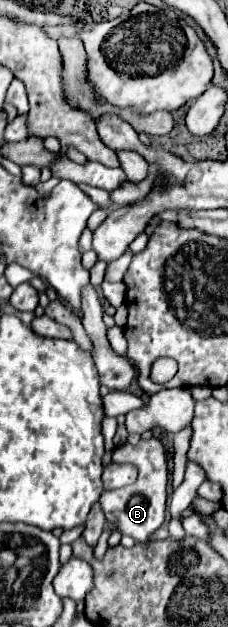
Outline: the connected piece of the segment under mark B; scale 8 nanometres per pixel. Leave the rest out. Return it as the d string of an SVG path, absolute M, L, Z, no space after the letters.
M158 438L152 440L140 440L138 446L122 444L114 450L112 456L114 462L130 462L138 468L138 480L132 486L120 488L120 490L106 490L100 496L100 506L108 522L116 524L116 530L120 534L132 536L138 544L148 544L152 540L152 534L162 526L166 516L166 486L168 486L168 466L166 466L166 454L164 446Z

